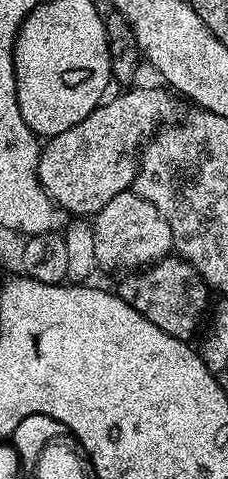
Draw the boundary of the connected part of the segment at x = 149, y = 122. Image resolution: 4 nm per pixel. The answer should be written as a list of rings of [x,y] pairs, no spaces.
[[[139,86],[120,90],[123,92],[116,99],[108,98],[100,103],[85,121],[77,121],[73,129],[50,136],[42,144],[39,183],[55,206],[66,211],[68,216],[94,217],[117,197],[117,193],[132,190],[135,172],[139,170],[141,148],[170,113],[173,97],[167,89]]]

